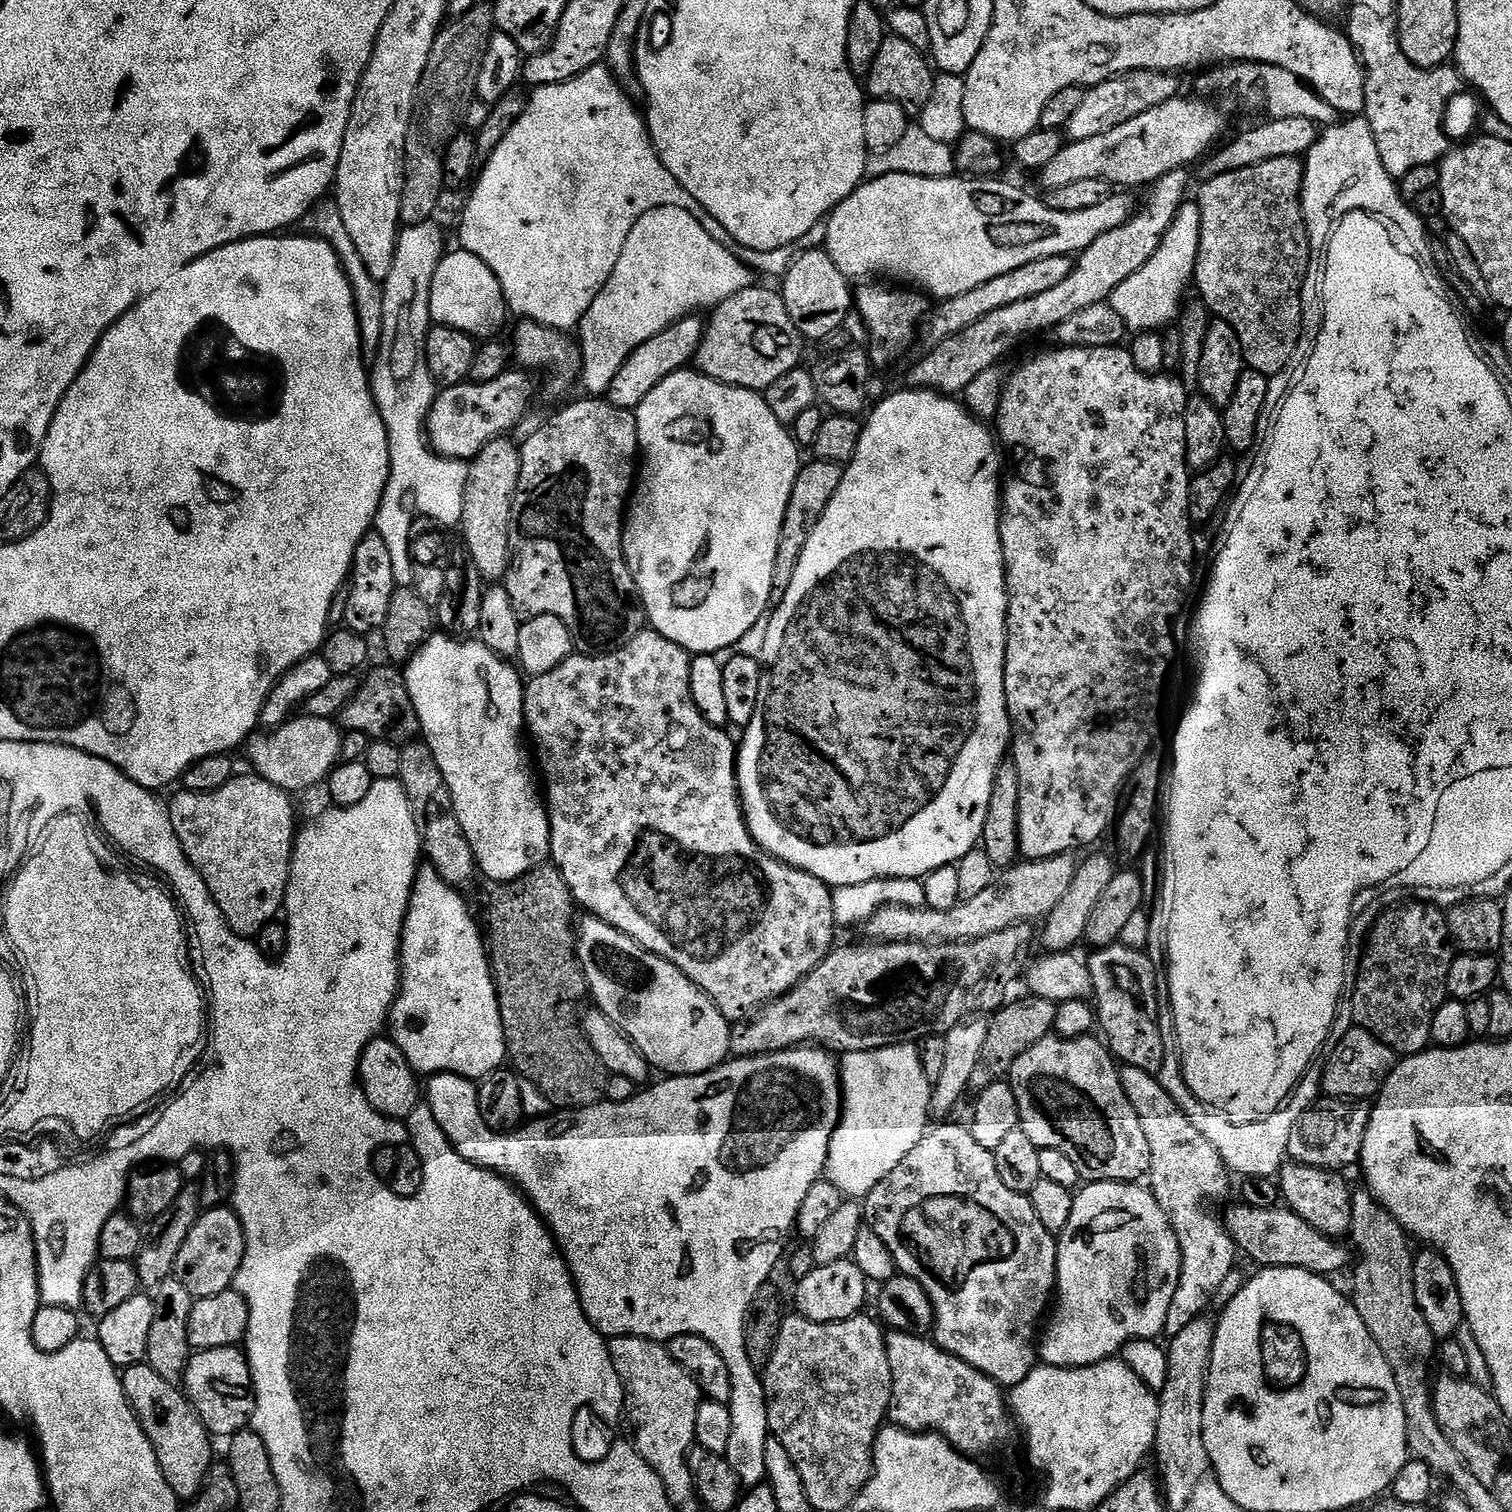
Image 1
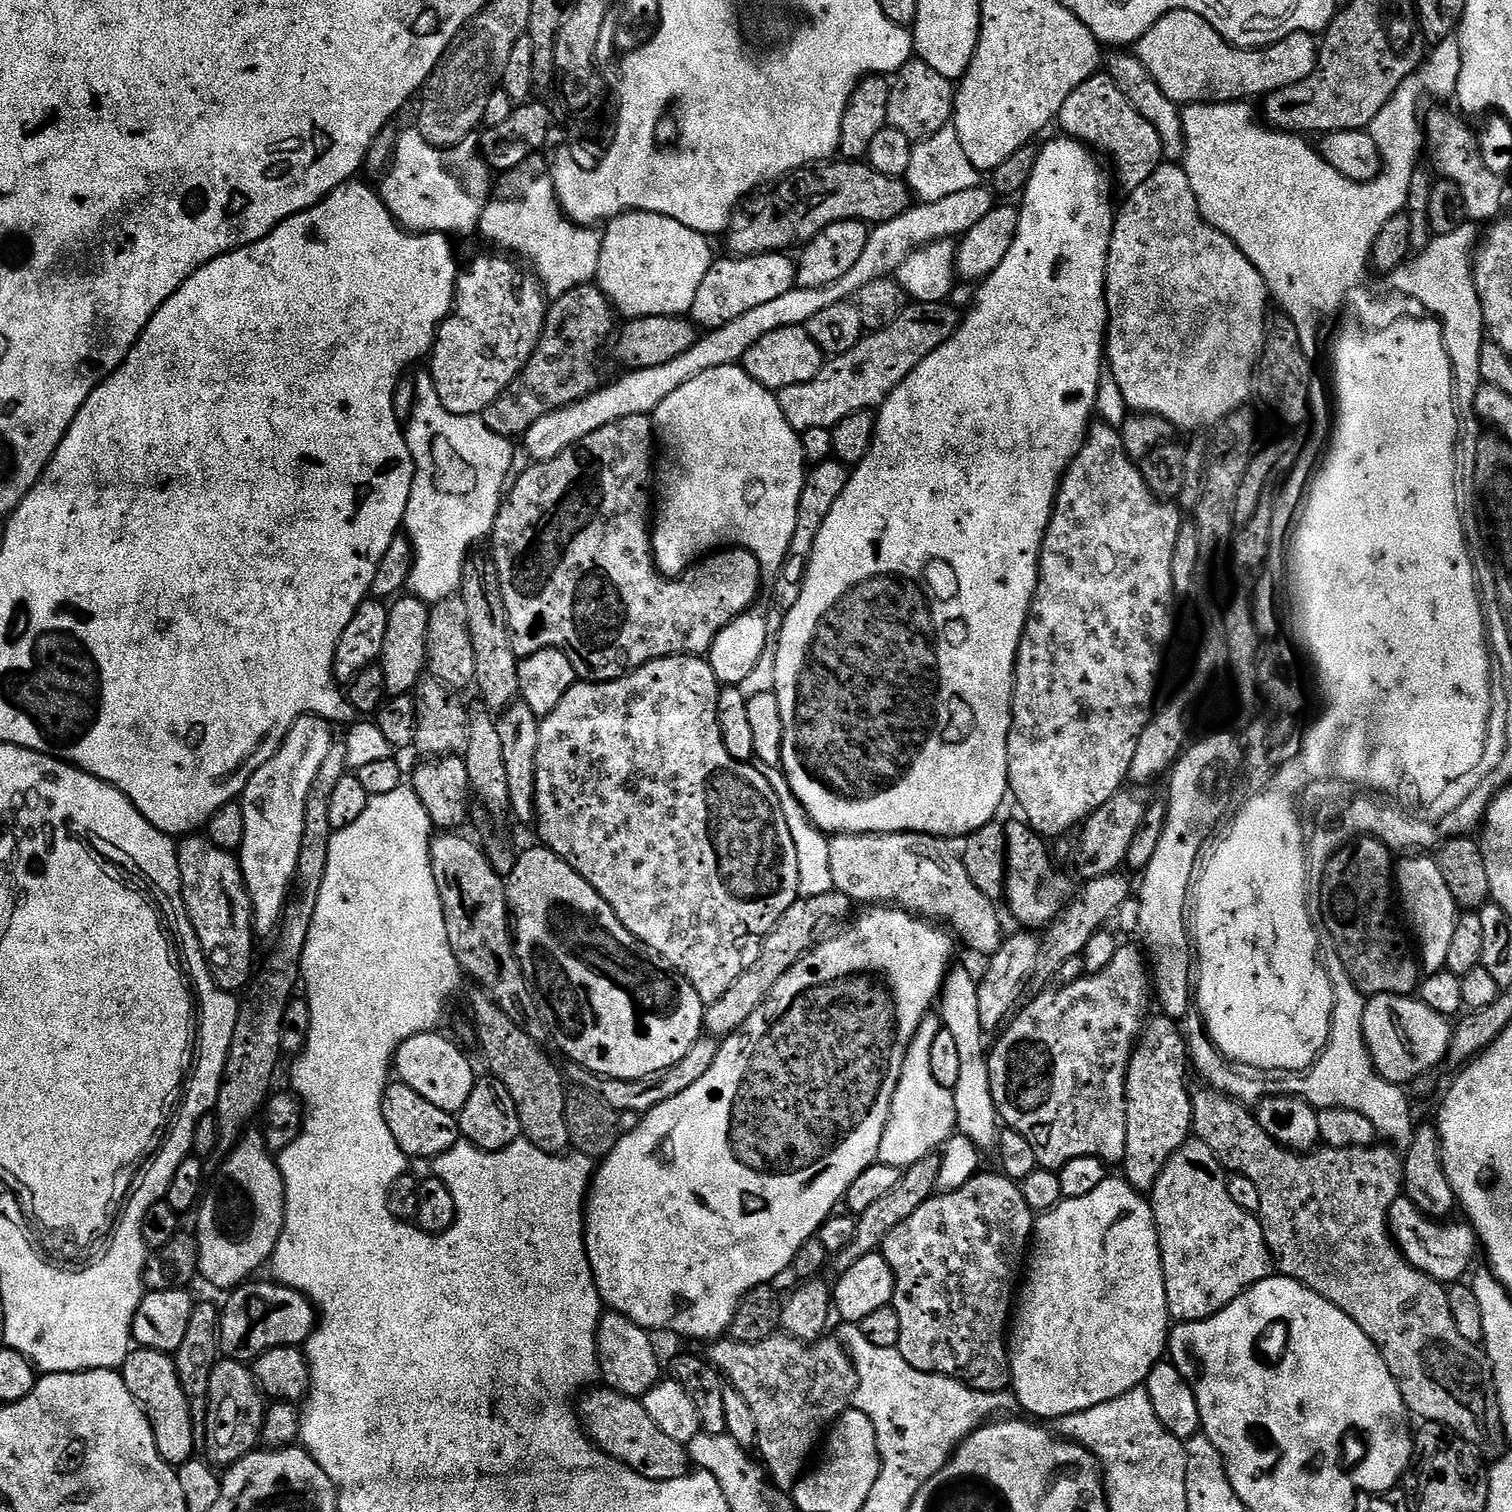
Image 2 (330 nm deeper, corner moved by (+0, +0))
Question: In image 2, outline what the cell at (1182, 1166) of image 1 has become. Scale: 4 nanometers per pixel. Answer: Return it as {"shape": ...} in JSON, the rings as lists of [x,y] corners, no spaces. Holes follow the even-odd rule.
{"shape":[[[1192,1138],[1172,1155],[1170,1162],[1166,1162],[1150,1193],[1156,1229],[1160,1232],[1168,1314],[1173,1321],[1193,1324],[1196,1320],[1210,1318],[1273,1271],[1274,1265],[1260,1221],[1230,1198],[1228,1177],[1229,1173],[1221,1166],[1214,1150],[1210,1150],[1206,1142]]]}

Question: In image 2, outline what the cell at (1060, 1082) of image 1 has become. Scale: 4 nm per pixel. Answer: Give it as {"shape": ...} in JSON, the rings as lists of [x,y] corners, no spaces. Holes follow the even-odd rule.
{"shape":[[[1132,944],[1117,947],[1106,970],[1093,976],[1085,974],[1072,985],[1056,986],[1029,999],[1025,1008],[1021,1007],[1003,1029],[1004,1037],[993,1048],[991,1045],[988,1073],[992,1103],[996,1105],[999,1119],[1034,1146],[1039,1167],[1059,1170],[1074,1158],[1091,1156],[1108,1166],[1123,1161],[1128,1063],[1150,1016],[1150,968],[1145,953],[1137,948]]]}

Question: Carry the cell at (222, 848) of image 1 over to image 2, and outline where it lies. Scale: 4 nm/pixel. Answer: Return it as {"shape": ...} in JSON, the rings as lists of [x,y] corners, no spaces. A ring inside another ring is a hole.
{"shape":[[[200,834],[181,839],[176,857],[184,909],[204,952],[204,959],[208,961],[214,982],[224,992],[243,993],[254,979],[254,925],[250,894],[244,885],[239,859],[233,853],[214,846]]]}

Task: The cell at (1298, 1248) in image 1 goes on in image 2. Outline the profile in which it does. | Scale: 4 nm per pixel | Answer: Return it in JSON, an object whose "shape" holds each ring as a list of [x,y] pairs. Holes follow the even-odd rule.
{"shape":[[[1403,1194],[1388,1211],[1388,1231],[1393,1243],[1410,1262],[1410,1266],[1445,1286],[1463,1281],[1469,1275],[1468,1267],[1471,1266],[1476,1252],[1478,1256],[1478,1237],[1471,1224],[1452,1223],[1437,1222],[1424,1216],[1422,1210],[1418,1210],[1418,1206],[1414,1206],[1414,1202],[1410,1202]]]}

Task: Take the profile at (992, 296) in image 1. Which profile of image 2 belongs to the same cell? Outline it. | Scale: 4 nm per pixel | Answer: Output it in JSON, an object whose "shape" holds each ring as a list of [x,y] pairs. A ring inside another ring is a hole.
{"shape":[[[948,302],[913,303],[905,308],[904,313],[894,322],[890,322],[890,326],[861,336],[858,346],[854,346],[854,350],[848,350],[840,356],[831,357],[821,366],[819,374],[810,382],[802,382],[798,386],[786,386],[779,389],[780,409],[786,422],[790,422],[790,426],[795,432],[803,433],[814,429],[814,427],[831,429],[838,422],[842,422],[842,418],[846,418],[851,412],[879,409],[887,396],[915,370],[918,362],[922,362],[927,356],[934,354],[934,350],[938,350],[938,346],[942,346],[942,342],[946,342],[954,335],[962,316],[961,313],[956,313],[950,305],[951,303]]]}

